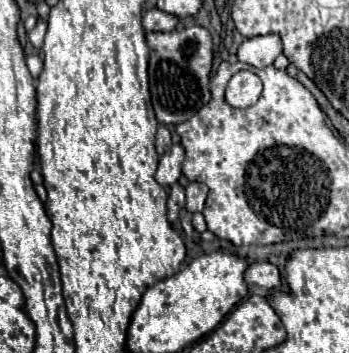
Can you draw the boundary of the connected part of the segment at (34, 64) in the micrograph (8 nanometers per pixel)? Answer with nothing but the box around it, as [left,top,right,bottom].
[25,52,43,80]

